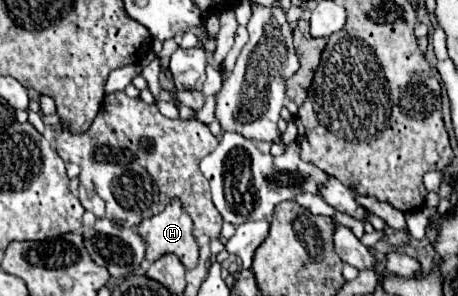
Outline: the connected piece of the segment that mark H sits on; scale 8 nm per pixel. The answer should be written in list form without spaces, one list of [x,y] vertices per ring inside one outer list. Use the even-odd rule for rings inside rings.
[[[171,198],[163,212],[143,220],[139,234],[147,242],[147,260],[175,254],[185,268],[197,266],[199,246],[193,238],[193,222],[179,198]]]

